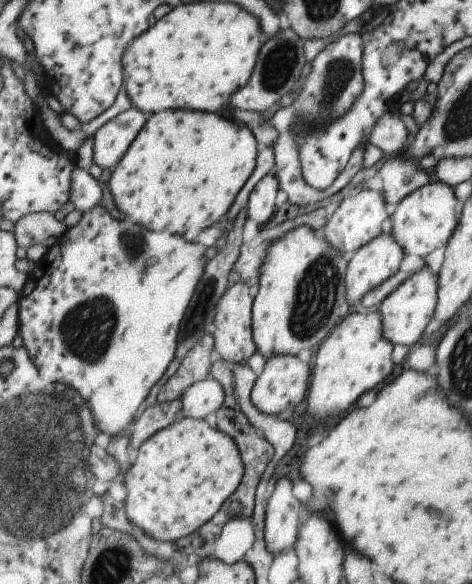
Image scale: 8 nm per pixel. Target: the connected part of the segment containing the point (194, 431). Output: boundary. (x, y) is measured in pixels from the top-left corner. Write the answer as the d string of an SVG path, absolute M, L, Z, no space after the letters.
M180 417L174 424L154 434L152 438L149 438L149 440L146 441L144 445L141 445L141 448L133 454L132 462L133 467L128 472L125 472L125 484L128 492L125 500L127 517L136 524L139 529L146 531L147 534L151 534L151 537L156 538L157 541L177 541L178 539L183 539L195 533L207 522L210 522L213 516L216 516L216 513L222 508L222 505L237 491L237 488L241 485L242 479L245 476L245 460L243 459L235 438L225 433L219 426L212 428L206 420L192 417Z

